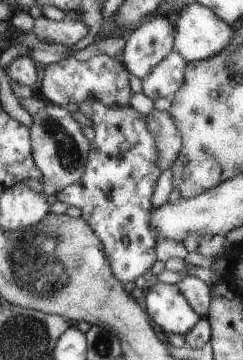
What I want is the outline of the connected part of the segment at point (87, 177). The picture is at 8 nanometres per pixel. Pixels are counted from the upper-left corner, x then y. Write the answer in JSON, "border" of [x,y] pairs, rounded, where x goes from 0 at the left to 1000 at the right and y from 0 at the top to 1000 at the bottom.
{"border":[[[354,272],[313,289],[321,311],[370,339],[387,378],[362,394],[362,431],[337,486],[313,506],[280,511],[243,533],[230,550],[280,575],[329,583],[329,606],[370,628],[387,653],[416,667],[453,750],[494,783],[551,781],[588,764],[601,744],[634,728],[634,661],[617,650],[617,539],[650,494],[650,406],[634,372],[601,353],[601,328],[535,294],[436,294],[395,272]]]}

